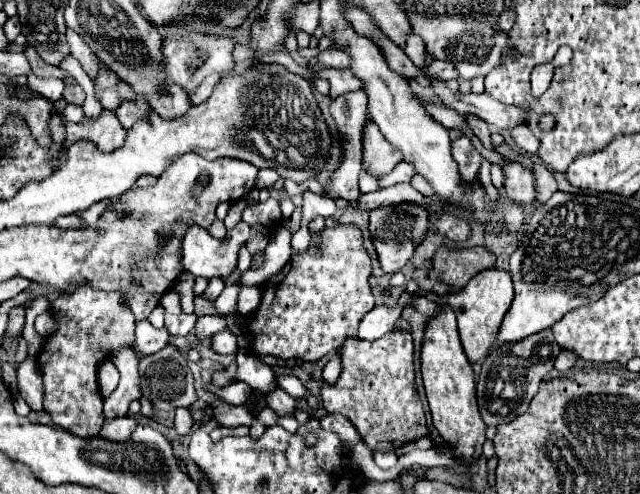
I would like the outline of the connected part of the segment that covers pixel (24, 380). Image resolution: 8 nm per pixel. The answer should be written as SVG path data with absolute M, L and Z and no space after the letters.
M30 356L22 364L18 364L18 392L32 410L42 410L42 376L36 360Z

